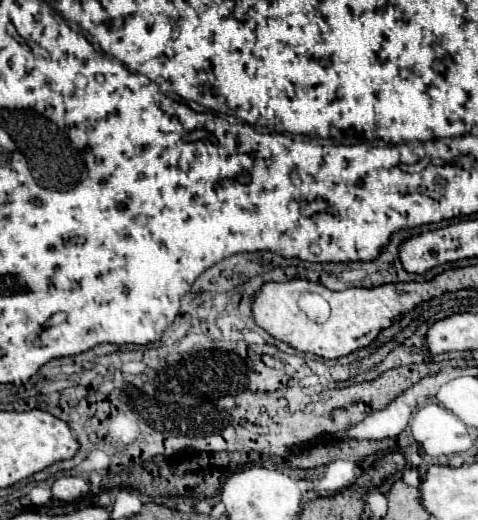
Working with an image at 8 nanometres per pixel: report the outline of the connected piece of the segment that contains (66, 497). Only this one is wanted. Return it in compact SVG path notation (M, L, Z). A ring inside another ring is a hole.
M59 477L59 479L55 479L51 491L53 491L53 497L57 497L61 501L73 501L73 499L89 493L89 481L85 481L81 477Z

